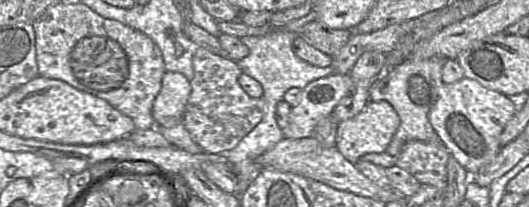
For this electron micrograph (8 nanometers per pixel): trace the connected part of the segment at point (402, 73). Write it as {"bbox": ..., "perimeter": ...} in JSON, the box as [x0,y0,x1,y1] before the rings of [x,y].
{"bbox":[359,57,445,168],"perimeter":[[[441,57],[420,61],[407,59],[398,65],[387,68],[381,76],[374,80],[369,88],[369,100],[390,103],[399,116],[400,124],[384,152],[366,154],[359,160],[371,162],[382,168],[389,168],[396,165],[401,149],[408,141],[419,140],[429,144],[441,143],[428,115],[443,85],[442,67],[445,60]]]}

